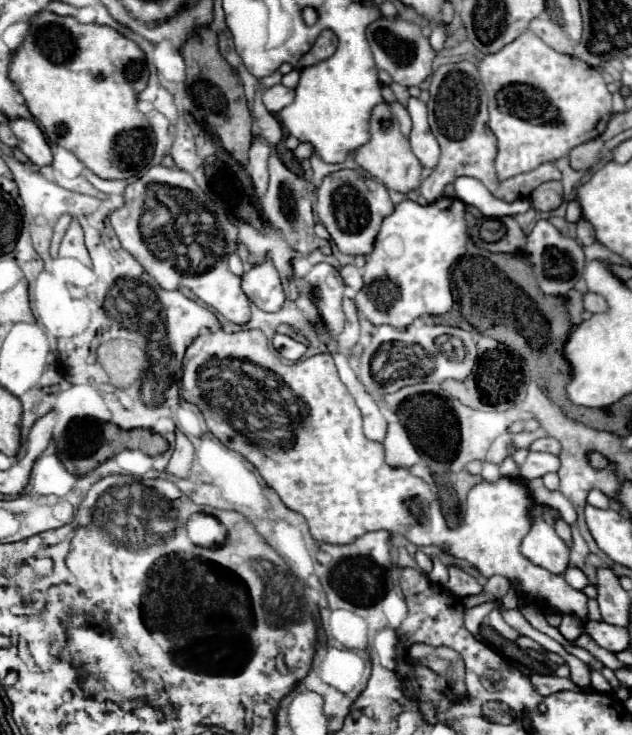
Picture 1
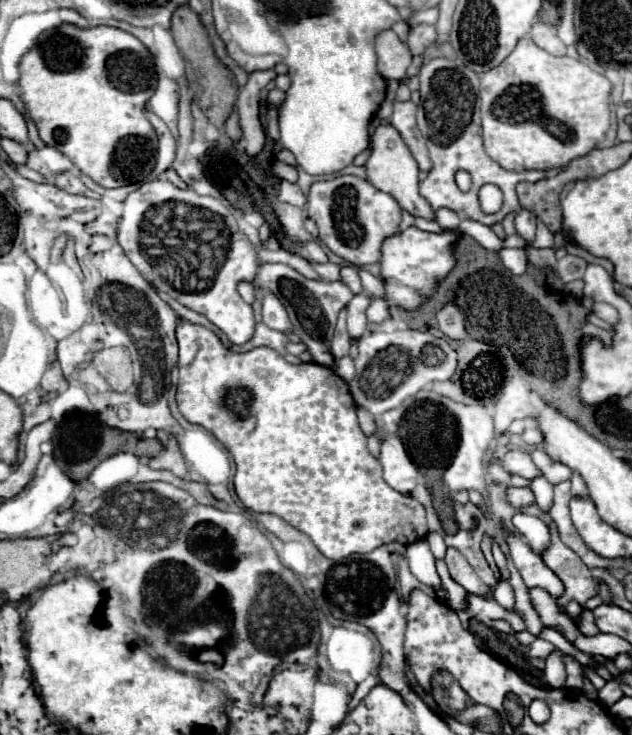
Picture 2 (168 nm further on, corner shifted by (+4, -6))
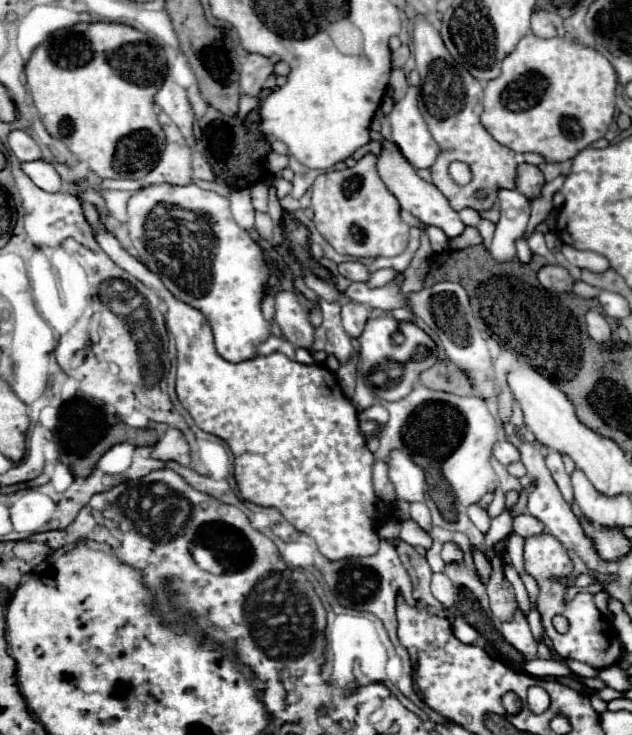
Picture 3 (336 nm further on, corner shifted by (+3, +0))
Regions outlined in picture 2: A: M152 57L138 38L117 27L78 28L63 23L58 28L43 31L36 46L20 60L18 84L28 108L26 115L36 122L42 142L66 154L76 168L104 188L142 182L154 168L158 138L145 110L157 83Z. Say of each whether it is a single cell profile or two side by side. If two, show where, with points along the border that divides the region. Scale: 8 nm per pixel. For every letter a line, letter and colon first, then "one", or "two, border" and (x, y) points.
A: one

